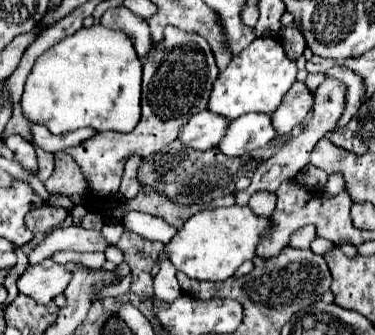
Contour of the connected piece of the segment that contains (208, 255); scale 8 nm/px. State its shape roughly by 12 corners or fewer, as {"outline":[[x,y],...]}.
{"outline":[[248,205],[192,215],[164,251],[192,279],[226,281],[270,233]]}

